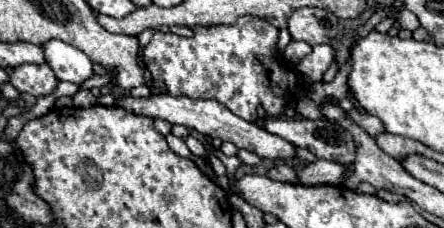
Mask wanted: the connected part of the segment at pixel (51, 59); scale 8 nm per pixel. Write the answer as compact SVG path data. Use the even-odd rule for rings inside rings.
M50 40L44 44L46 62L56 72L58 80L66 80L72 84L82 84L84 80L92 78L92 60L78 48L62 42L62 40Z

